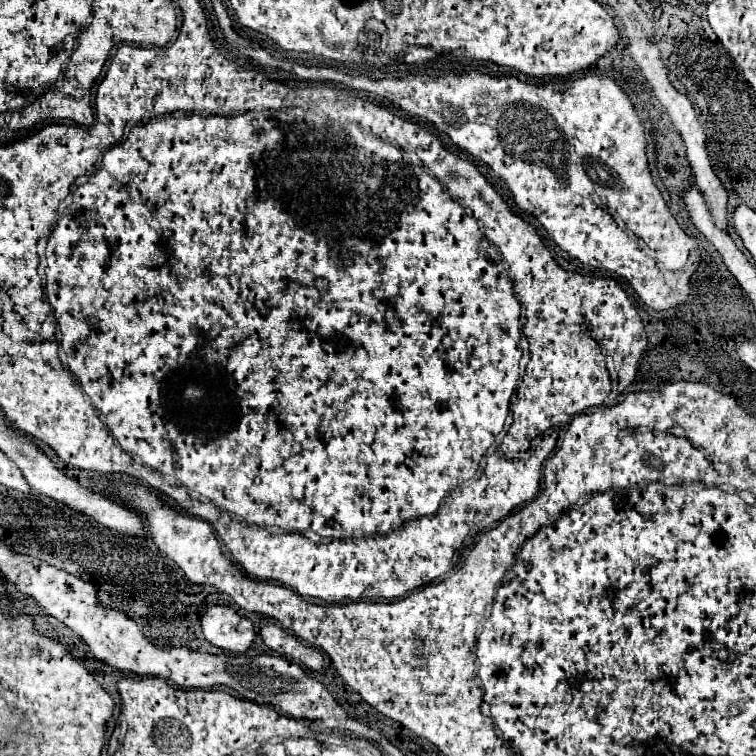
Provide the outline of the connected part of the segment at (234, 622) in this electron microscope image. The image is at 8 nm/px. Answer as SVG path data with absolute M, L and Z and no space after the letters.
M213 605L201 619L205 639L231 653L245 653L257 639L255 625L231 607Z

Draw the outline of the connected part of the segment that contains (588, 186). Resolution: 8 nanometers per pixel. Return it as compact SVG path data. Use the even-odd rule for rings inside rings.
M341 73L341 77L343 79L349 77L349 81L347 81L347 87L349 89L381 95L383 99L391 101L399 109L407 111L409 115L425 117L427 121L435 123L439 131L447 133L459 149L463 149L463 151L467 151L467 153L479 158L481 161L485 161L507 183L507 187L513 193L515 203L521 209L533 213L541 221L541 225L545 227L545 231L549 233L549 237L555 239L557 245L563 251L567 251L573 259L579 259L583 265L595 267L595 269L601 267L601 269L607 269L607 271L617 273L619 277L625 277L633 285L633 289L637 291L637 295L641 297L641 301L647 307L655 309L655 311L663 311L663 309L671 309L671 307L677 307L677 305L687 303L689 291L691 291L689 289L689 281L691 281L693 273L697 271L697 267L701 263L699 245L697 245L697 241L693 237L689 237L679 227L679 223L671 215L671 211L669 211L669 207L667 207L661 191L653 183L653 177L651 177L651 171L649 171L649 163L647 163L647 155L645 155L647 139L645 139L645 129L641 125L641 117L637 115L637 109L631 103L629 95L623 91L623 87L615 79L603 77L603 75L588 74L585 77L579 77L575 83L529 85L529 83L519 81L517 77L501 77L501 79L495 79L495 77L489 77L489 75L483 75L483 73L463 73L461 77L459 75L453 75L453 73L447 73L445 77L437 77L437 79L431 79L427 75L409 75L409 77L403 77L403 79L381 79L381 81L375 81L375 79L365 77L365 75L351 77L351 75Z

